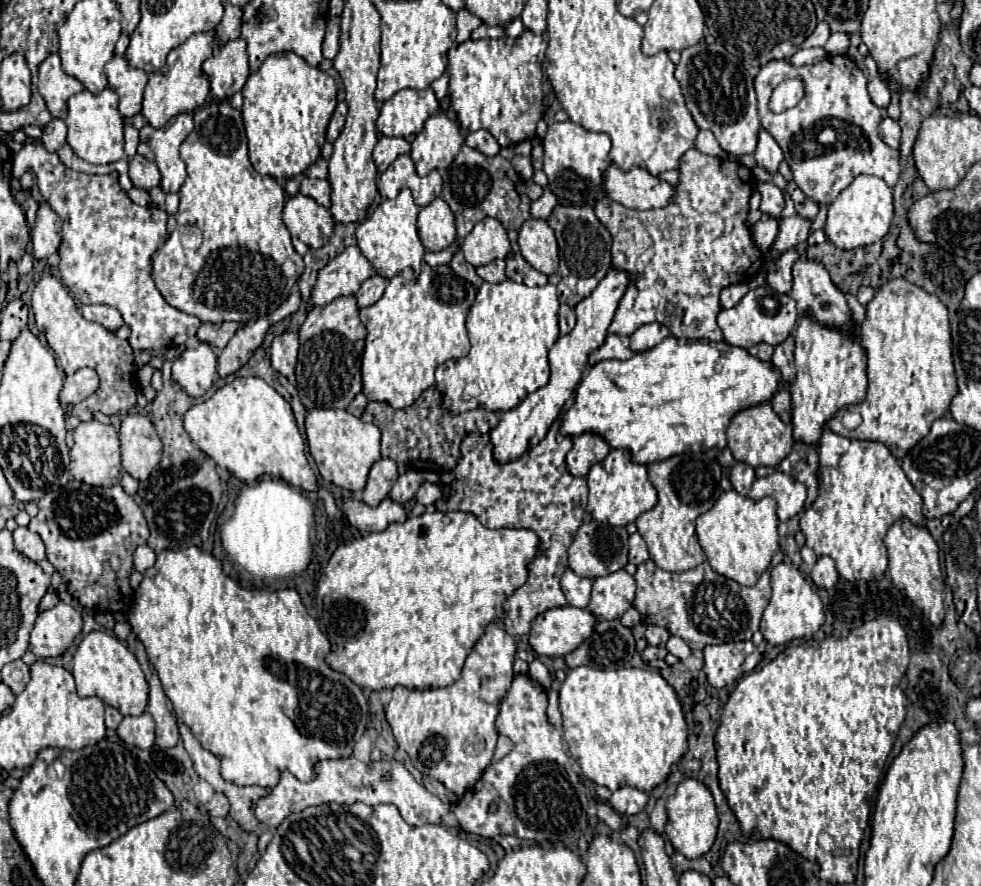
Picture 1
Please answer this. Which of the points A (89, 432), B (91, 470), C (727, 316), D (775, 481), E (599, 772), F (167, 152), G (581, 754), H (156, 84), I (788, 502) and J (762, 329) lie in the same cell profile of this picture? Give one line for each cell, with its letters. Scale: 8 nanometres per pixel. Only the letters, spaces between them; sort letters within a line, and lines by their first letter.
A B
C J
D I
E G
F
H

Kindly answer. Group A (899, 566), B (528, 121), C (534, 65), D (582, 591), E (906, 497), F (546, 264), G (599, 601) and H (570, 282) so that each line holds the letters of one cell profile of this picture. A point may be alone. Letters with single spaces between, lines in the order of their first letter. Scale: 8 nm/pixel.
A
B C
D
E
F
G
H

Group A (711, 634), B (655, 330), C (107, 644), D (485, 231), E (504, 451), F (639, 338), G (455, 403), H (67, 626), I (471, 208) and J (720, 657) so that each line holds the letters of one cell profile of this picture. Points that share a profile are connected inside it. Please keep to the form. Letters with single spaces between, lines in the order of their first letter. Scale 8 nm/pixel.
A
B F
C
D
E
G
H
I
J

